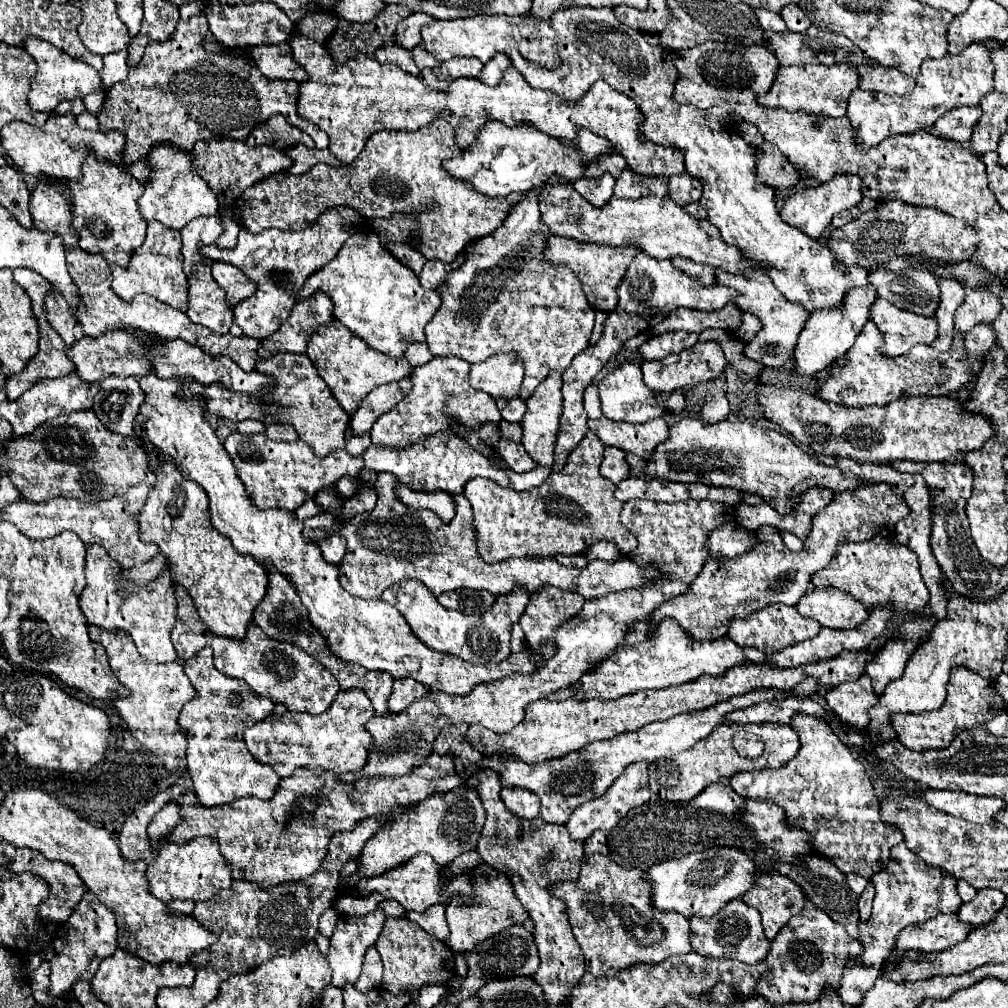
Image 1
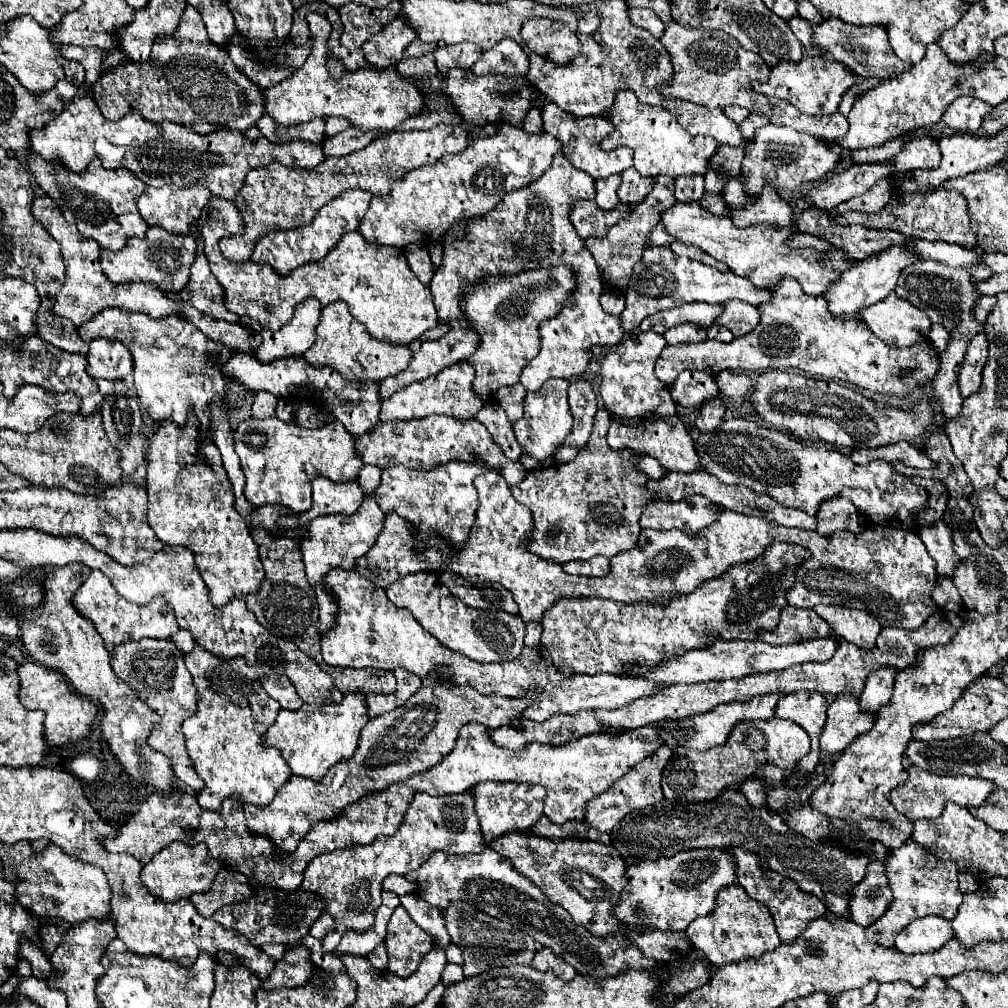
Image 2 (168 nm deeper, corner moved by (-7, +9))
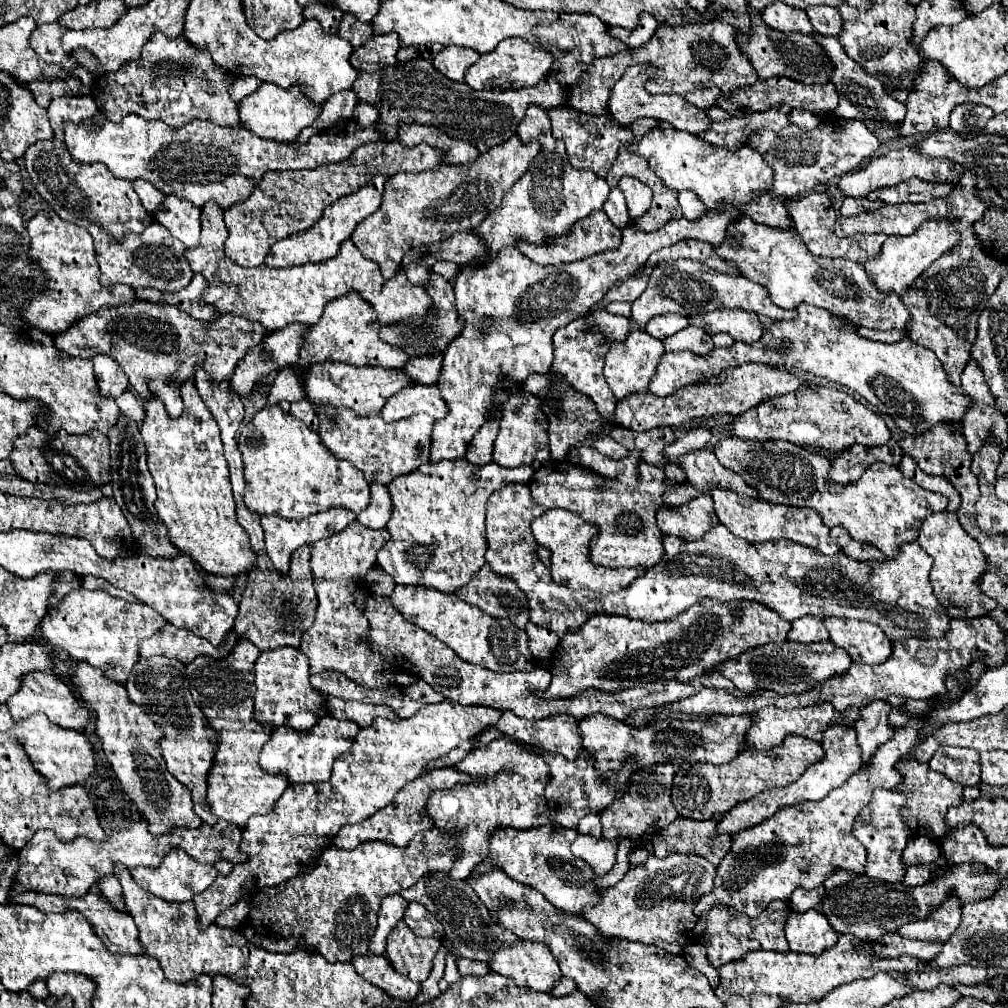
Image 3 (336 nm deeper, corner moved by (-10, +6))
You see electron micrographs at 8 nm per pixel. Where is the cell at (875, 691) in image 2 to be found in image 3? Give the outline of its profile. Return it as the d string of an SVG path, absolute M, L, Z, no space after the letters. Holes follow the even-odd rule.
M874 700L862 708L862 720L854 724L858 746L862 750L862 766L868 766L874 750L894 736L894 730L890 730L886 722L886 714L890 710L890 704L882 700Z

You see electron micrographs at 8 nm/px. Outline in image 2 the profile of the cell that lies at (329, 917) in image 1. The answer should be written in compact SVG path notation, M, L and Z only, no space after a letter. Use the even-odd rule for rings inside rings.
M323 913L323 915L319 915L319 919L313 923L311 935L317 937L317 939L323 939L327 933L333 933L333 931L335 931L335 919L333 919L329 913Z

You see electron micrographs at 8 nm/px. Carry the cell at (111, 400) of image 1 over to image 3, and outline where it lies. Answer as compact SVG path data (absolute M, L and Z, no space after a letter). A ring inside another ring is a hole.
M122 414L118 426L114 426L114 430L110 430L108 438L110 438L110 454L112 454L112 466L110 466L112 470L110 472L112 472L114 500L118 502L126 520L130 522L132 536L136 540L136 544L140 546L140 552L148 554L152 558L174 558L178 554L178 548L170 542L168 530L158 520L158 514L154 508L156 488L154 488L152 476L146 466L146 450L144 450L144 442L140 438L138 426L128 416Z

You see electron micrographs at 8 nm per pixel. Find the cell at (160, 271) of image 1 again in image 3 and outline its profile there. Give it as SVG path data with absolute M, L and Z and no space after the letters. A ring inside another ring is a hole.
M152 222L142 234L124 234L122 240L114 240L102 226L94 224L90 226L90 234L94 236L96 246L96 260L100 266L100 282L102 286L112 284L128 284L132 288L138 286L150 286L160 292L178 292L192 280L194 274L190 274L190 266L186 262L186 246L170 236L170 232L160 226L158 222Z

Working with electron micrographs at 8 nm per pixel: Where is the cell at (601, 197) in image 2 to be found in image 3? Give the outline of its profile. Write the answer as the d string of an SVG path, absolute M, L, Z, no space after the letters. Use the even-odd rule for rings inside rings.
M620 188L610 190L610 196L608 196L606 204L604 204L604 212L608 214L608 218L612 220L612 224L614 224L616 228L624 228L624 226L628 226L630 216L628 216L626 202L624 202L624 198L622 198Z

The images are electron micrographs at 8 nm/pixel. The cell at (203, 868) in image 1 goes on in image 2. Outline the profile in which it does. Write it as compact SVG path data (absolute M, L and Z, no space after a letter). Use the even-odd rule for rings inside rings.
M175 841L169 847L165 847L163 851L159 851L143 867L141 881L155 897L159 897L163 901L179 901L193 893L207 893L213 887L215 877L221 869L223 869L223 865L217 859L211 859L207 845L203 845L203 843L185 845L181 841Z

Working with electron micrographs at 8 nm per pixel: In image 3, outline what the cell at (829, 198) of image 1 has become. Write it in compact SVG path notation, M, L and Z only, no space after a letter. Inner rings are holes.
M906 146L906 148L900 148L900 150L890 150L884 156L872 158L860 170L842 176L840 182L838 182L838 188L844 196L862 198L862 194L868 194L870 190L874 190L878 186L896 186L898 182L904 182L904 180L910 180L910 178L920 178L920 180L926 180L926 182L948 182L948 184L956 186L962 172L964 172L964 168L958 166L956 162L950 162L946 158L922 156L916 150L910 150L910 146Z

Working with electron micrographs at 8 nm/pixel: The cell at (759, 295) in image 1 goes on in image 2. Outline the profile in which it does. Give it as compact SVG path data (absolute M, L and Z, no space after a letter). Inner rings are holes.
M783 277L775 289L769 291L771 293L771 301L759 305L759 311L763 313L761 323L747 335L737 337L735 343L723 343L717 339L705 339L701 343L689 343L689 345L667 345L657 363L655 363L655 375L661 383L673 385L677 375L685 369L699 369L705 371L709 375L717 375L721 371L763 371L763 369L781 369L781 367L795 367L799 371L805 371L809 375L821 375L827 379L835 379L835 381L843 381L843 383L853 383L861 389L867 391L875 391L875 393L883 393L889 397L901 397L907 395L915 385L925 385L927 381L933 379L933 375L939 369L939 355L933 351L933 347L925 341L925 343L915 343L911 347L905 349L897 349L897 347L887 347L865 323L855 323L855 319L835 319L833 315L827 315L827 305L823 303L821 297L815 295L807 295L799 283L795 279L787 279ZM899 369L913 369L913 373L909 373L905 379L899 379L897 373Z

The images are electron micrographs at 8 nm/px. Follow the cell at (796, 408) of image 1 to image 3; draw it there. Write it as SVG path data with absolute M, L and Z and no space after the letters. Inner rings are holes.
M822 386L810 390L810 394L786 394L786 398L774 398L774 402L762 402L762 406L738 416L728 426L728 432L744 440L788 440L796 446L818 448L834 454L854 444L882 446L890 440L890 430L886 428L882 416L856 402L850 394Z

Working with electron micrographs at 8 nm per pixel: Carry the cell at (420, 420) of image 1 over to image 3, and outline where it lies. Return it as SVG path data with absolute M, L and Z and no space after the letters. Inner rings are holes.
M412 386L406 390L400 390L398 394L390 396L386 406L382 408L382 418L386 422L396 422L402 418L408 418L412 414L426 412L434 418L446 418L448 406L444 398L440 396L438 386Z

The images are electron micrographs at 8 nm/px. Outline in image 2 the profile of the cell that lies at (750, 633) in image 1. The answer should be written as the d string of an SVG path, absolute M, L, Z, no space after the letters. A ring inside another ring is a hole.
M783 607L779 615L779 625L773 631L759 631L759 639L771 645L789 645L803 643L807 639L827 637L831 633L829 623L819 619L813 609L799 607Z

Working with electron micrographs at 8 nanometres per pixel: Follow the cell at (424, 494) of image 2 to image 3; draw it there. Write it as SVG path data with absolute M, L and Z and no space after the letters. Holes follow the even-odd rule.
M446 460L438 464L422 464L414 474L406 474L402 478L396 478L388 490L394 498L394 514L386 526L390 532L390 540L386 546L378 552L378 566L394 578L396 584L404 586L424 586L434 588L438 592L452 594L486 564L484 552L486 552L486 526L484 526L484 514L486 514L486 502L494 490L500 490L508 482L520 482L528 484L532 480L530 466L518 466L518 468L502 468L484 464L474 466L468 460Z

